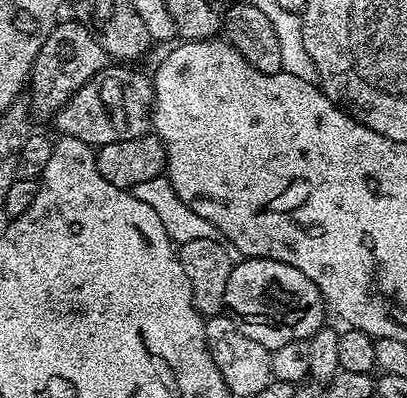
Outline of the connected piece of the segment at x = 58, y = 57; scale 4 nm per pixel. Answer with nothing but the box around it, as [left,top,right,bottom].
[29,19,109,118]

